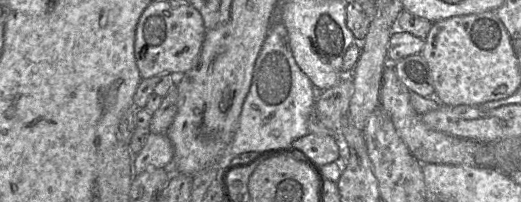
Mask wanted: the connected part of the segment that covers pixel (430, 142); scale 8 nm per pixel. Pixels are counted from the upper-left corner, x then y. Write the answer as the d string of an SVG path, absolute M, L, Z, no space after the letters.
M387 63L385 65L382 77L382 85L380 90L380 107L382 107L390 117L397 134L420 163L467 165L471 167L493 167L498 170L503 169L498 168L498 163L496 163L493 143L482 143L472 139L459 138L428 128L423 123L422 115L417 113L412 107L410 103L410 95L411 91L398 78L394 69L394 65L392 63Z

